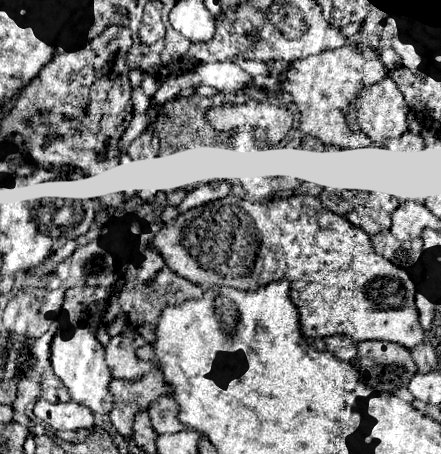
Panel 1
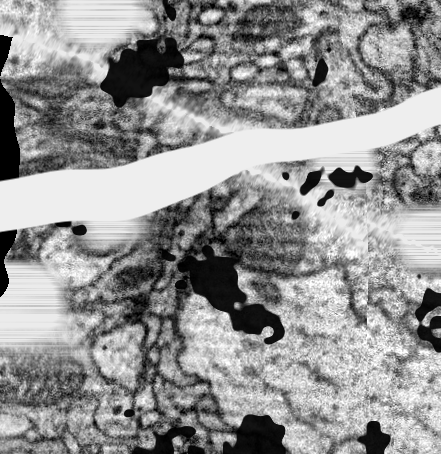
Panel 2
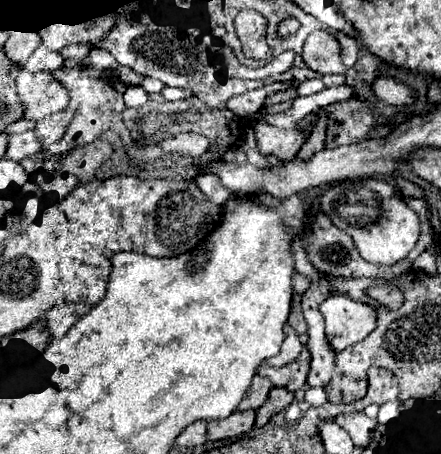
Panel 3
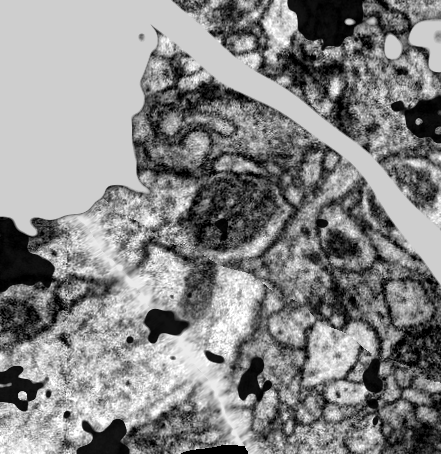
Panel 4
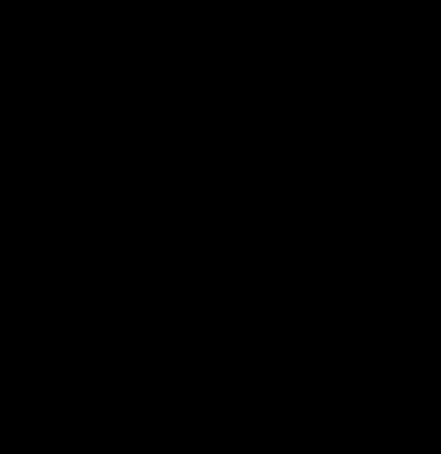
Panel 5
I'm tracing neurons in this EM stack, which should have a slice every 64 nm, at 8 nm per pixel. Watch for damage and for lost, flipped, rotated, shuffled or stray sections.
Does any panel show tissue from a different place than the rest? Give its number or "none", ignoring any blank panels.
none

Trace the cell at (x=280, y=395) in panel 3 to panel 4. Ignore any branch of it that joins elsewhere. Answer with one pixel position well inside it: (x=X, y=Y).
(x=267, y=409)

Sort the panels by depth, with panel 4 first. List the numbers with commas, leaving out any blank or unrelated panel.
4, 1, 2, 3

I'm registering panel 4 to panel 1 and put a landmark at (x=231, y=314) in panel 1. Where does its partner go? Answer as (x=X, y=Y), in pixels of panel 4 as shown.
(x=199, y=274)

